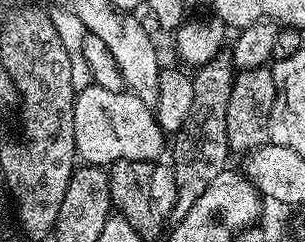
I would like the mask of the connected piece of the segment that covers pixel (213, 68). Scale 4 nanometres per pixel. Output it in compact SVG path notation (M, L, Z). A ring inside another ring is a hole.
M221 51L210 63L199 66L191 74L194 83L194 103L190 106L190 115L186 115L186 123L174 135L170 145L170 164L174 171L174 183L178 183L178 199L174 203L171 220L173 222L186 219L186 211L194 207L195 201L210 187L210 183L222 171L229 168L230 150L226 135L226 107L230 107L230 91L234 66L231 52Z

